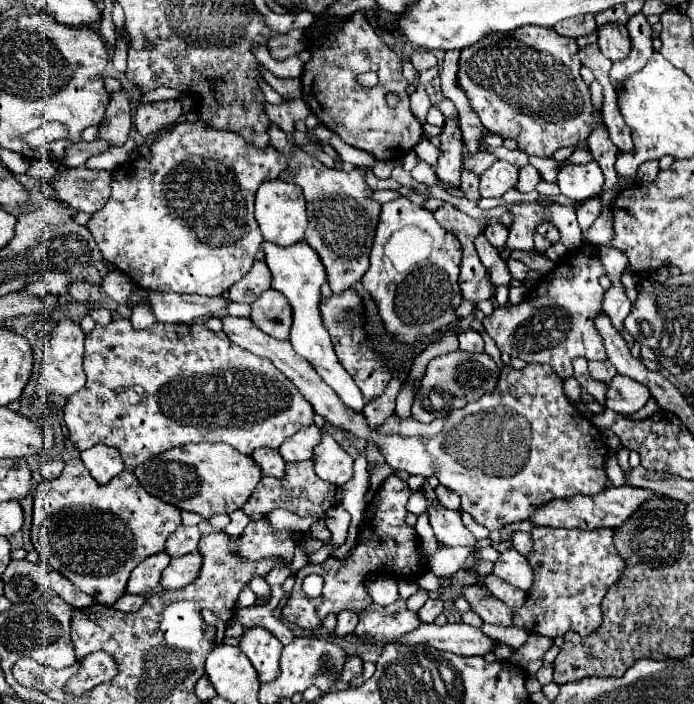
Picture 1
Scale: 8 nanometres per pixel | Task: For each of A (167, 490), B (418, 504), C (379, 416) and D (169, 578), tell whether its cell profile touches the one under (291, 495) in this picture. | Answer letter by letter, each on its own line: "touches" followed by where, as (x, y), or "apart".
A: touches (252, 491)
B: apart
C: apart
D: apart

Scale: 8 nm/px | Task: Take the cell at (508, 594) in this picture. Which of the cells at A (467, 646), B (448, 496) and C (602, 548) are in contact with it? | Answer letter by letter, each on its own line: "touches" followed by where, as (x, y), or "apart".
A: apart
B: apart
C: touches (523, 604)

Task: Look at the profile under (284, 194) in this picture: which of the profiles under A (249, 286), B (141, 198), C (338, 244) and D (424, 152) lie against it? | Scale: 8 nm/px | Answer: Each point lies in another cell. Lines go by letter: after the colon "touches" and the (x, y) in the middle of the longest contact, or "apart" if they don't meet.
A: apart
B: touches (254, 206)
C: touches (305, 201)
D: apart

